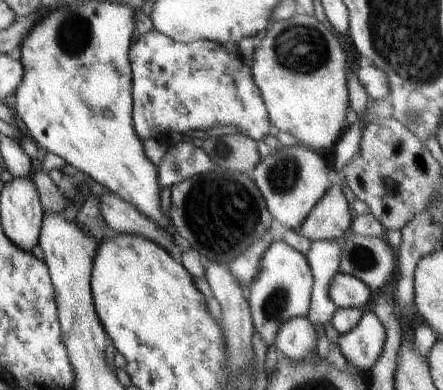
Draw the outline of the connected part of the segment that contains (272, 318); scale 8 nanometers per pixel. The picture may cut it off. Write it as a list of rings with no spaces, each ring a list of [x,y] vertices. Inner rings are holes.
[[[286,240],[275,241],[267,248],[267,252],[259,261],[257,276],[249,284],[250,296],[248,300],[253,328],[255,333],[258,333],[265,341],[267,348],[275,344],[275,335],[285,322],[289,322],[291,318],[305,318],[307,316],[311,304],[313,281],[313,274],[307,259],[303,254],[299,254],[297,250],[290,247]]]

